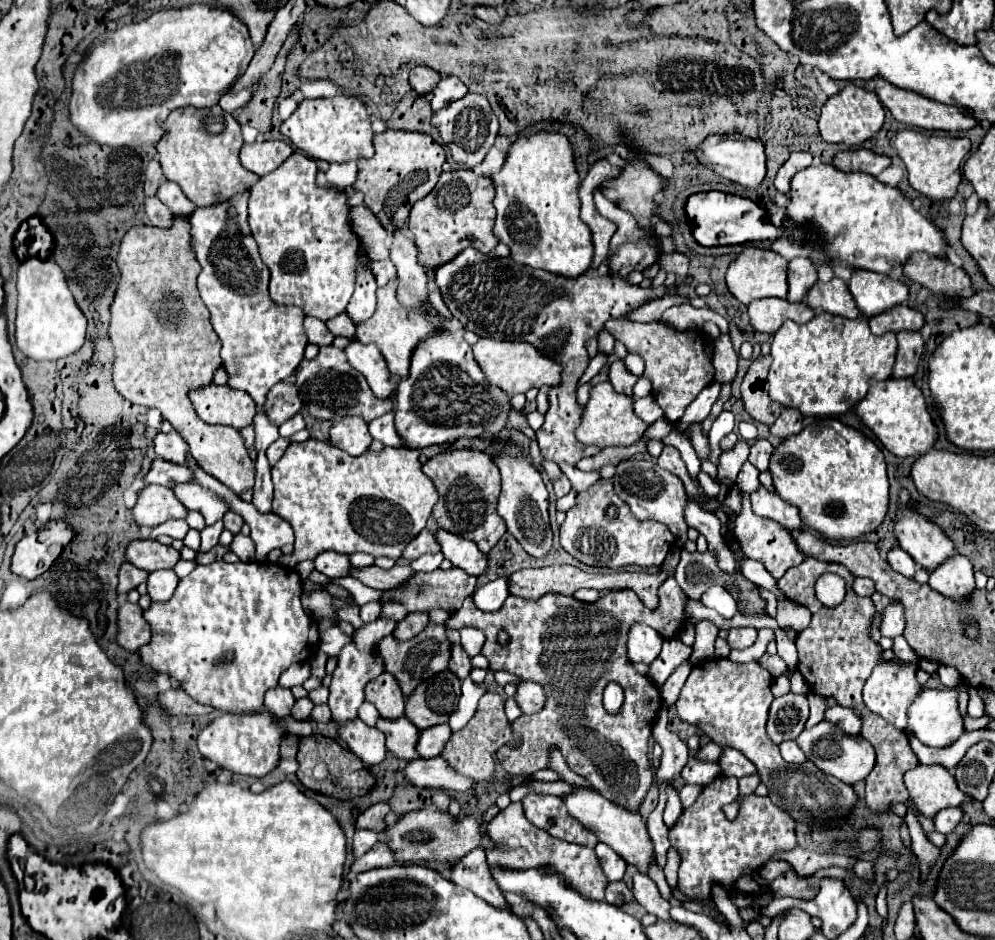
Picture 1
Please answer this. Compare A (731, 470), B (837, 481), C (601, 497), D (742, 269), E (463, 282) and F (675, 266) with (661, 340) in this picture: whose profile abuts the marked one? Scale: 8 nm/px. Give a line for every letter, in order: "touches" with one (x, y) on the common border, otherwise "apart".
A: apart
B: apart
C: apart
D: apart
E: touches (614, 318)
F: apart

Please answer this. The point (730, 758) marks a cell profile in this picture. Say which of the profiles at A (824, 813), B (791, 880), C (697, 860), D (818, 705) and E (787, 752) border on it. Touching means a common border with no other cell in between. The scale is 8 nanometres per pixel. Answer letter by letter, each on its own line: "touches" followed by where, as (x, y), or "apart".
A: touches (743, 755)
B: apart
C: touches (729, 775)
D: apart
E: apart

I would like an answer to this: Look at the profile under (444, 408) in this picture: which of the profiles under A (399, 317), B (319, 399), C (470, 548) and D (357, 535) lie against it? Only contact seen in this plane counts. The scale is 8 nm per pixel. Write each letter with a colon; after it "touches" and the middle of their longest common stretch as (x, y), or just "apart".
A: touches (417, 344)
B: touches (394, 403)
C: apart
D: touches (411, 448)

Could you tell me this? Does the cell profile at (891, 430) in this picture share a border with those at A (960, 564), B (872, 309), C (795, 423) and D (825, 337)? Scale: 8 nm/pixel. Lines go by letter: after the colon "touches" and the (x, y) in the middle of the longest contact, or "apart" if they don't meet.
A: apart
B: apart
C: apart
D: touches (869, 388)

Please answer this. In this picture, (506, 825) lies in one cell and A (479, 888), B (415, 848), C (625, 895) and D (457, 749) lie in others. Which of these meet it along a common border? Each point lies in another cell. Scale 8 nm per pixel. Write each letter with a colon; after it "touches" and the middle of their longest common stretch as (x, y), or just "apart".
A: touches (485, 858)
B: touches (489, 838)
C: touches (604, 891)
D: apart

